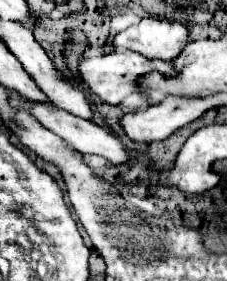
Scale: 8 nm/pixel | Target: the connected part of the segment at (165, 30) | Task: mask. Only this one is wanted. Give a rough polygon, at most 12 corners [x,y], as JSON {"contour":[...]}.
{"contour":[[144,18],[120,32],[118,50],[174,60],[190,42],[176,20]]}

